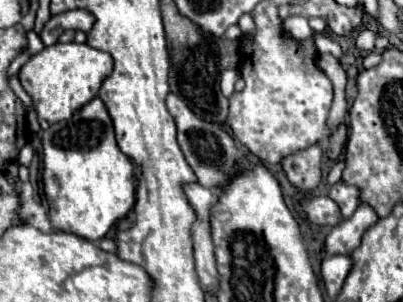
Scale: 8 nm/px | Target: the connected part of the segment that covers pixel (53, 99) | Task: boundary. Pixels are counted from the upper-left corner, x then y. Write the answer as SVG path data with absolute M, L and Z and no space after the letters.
M53 44L43 48L39 54L31 56L29 62L21 68L19 80L25 92L33 98L33 106L39 118L49 124L69 120L81 106L93 100L99 92L101 82L113 72L111 54L91 48L87 44Z

